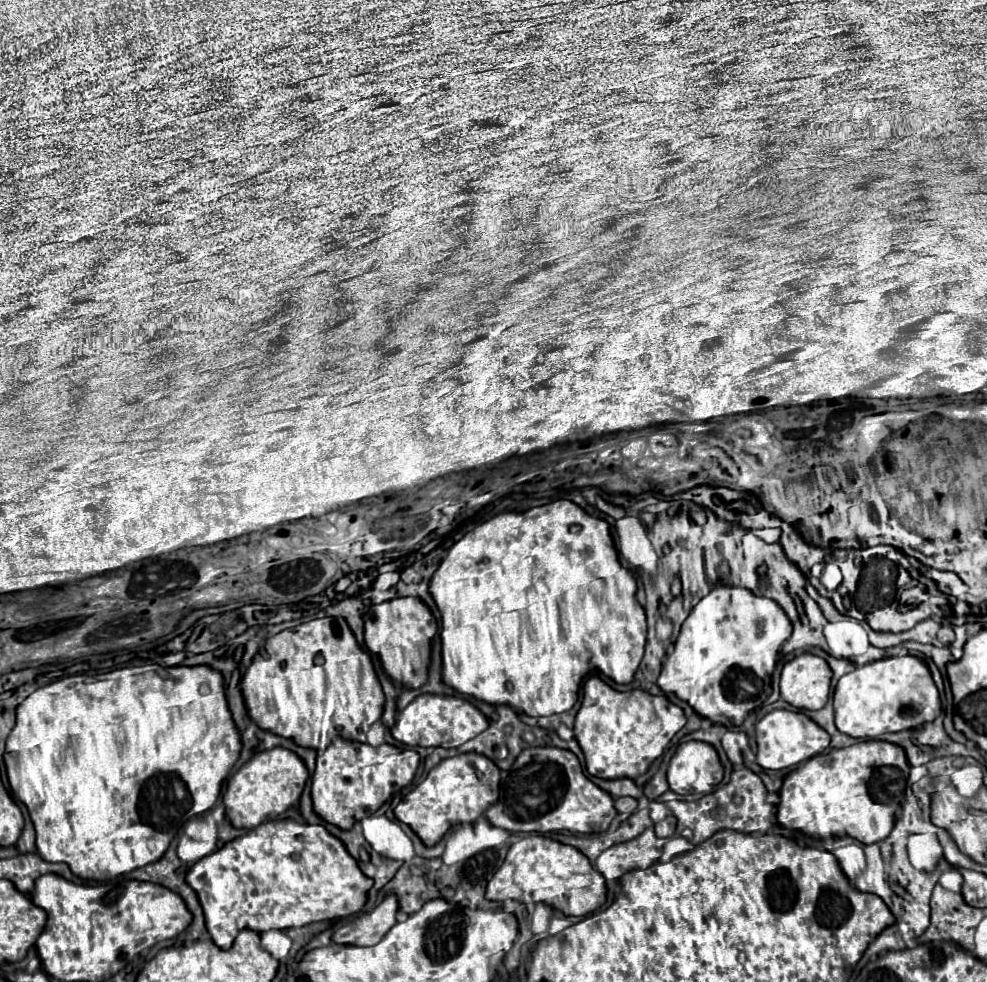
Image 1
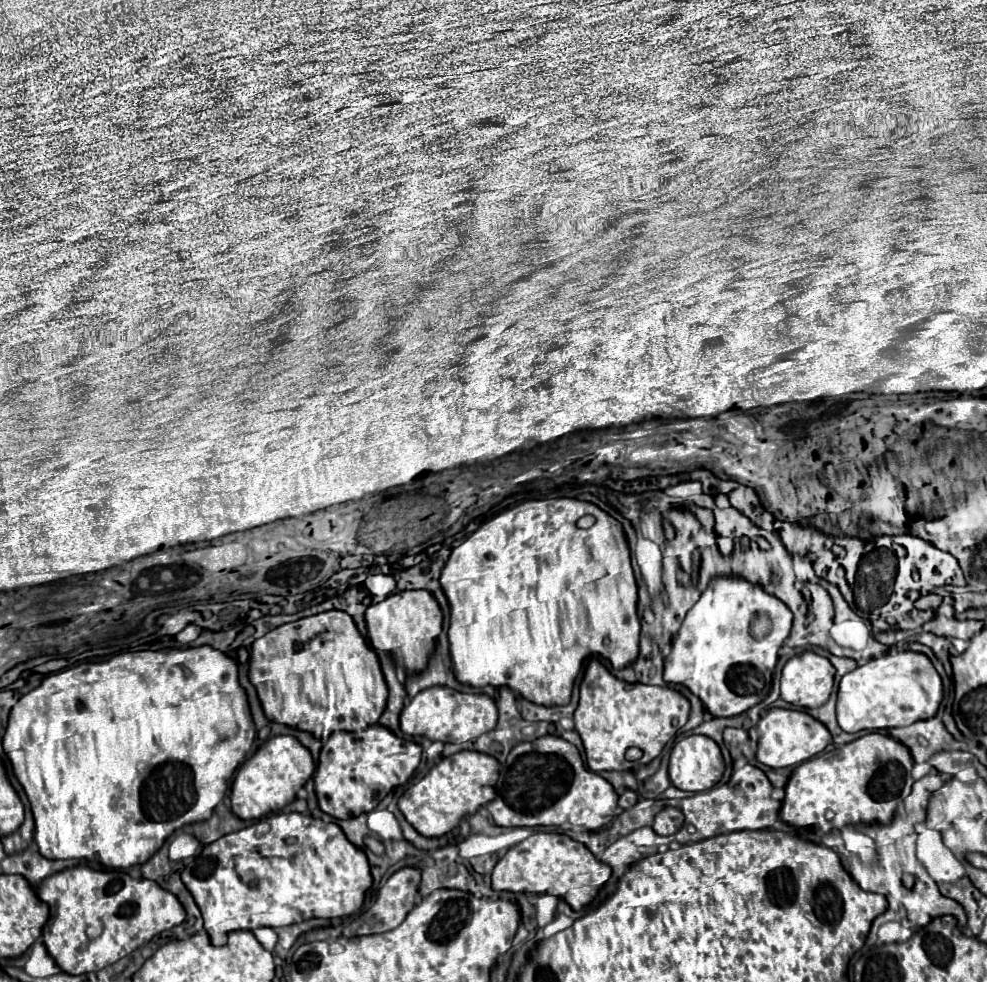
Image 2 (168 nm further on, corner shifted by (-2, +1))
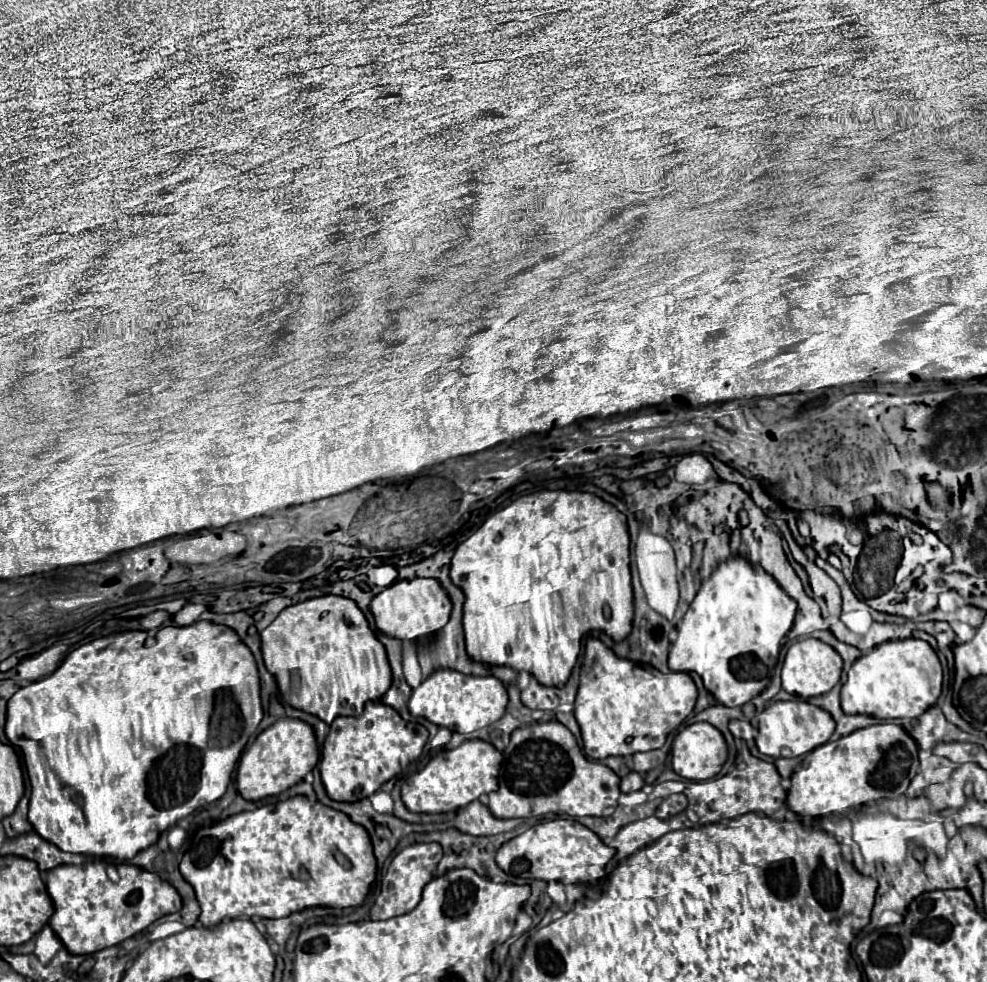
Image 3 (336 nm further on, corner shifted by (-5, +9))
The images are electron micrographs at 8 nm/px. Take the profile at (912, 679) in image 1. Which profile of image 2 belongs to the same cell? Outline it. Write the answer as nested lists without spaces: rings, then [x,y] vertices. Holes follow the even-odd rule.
[[[891,651],[843,675],[837,693],[837,723],[847,733],[911,725],[933,717],[941,697],[941,677],[927,655],[915,651]]]

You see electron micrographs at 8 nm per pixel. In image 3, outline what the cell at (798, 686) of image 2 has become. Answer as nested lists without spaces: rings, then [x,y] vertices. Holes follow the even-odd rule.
[[[802,639],[794,643],[786,653],[782,667],[782,689],[802,699],[810,699],[828,693],[840,681],[840,673],[842,673],[842,659],[830,645],[818,639]]]

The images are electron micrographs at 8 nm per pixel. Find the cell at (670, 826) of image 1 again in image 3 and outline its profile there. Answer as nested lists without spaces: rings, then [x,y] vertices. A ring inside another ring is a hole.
[[[682,793],[670,795],[670,797],[666,797],[666,799],[658,805],[656,817],[658,817],[658,819],[670,819],[670,817],[674,817],[674,815],[686,811],[686,805],[688,805],[686,795],[682,795]]]

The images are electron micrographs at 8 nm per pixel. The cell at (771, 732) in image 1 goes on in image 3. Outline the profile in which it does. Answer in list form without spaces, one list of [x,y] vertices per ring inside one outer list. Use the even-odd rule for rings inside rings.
[[[774,701],[758,715],[756,747],[760,749],[760,753],[774,759],[778,759],[784,749],[790,751],[790,757],[798,757],[828,743],[834,733],[834,727],[836,723],[832,715],[816,705],[810,705],[806,701]]]

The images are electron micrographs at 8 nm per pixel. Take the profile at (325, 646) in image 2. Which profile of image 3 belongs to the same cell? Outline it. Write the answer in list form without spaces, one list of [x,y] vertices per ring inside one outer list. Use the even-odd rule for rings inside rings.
[[[324,595],[286,607],[262,633],[262,655],[266,669],[276,677],[284,701],[300,711],[332,723],[336,717],[360,715],[368,701],[380,701],[390,689],[392,673],[386,659],[384,645],[376,639],[364,613],[352,599],[338,595]]]

